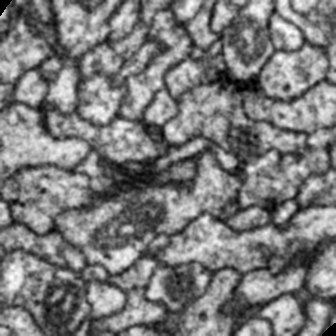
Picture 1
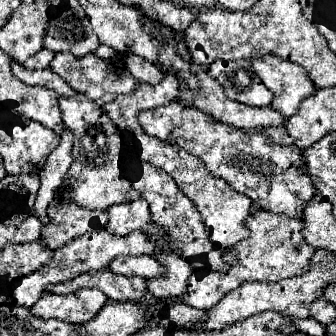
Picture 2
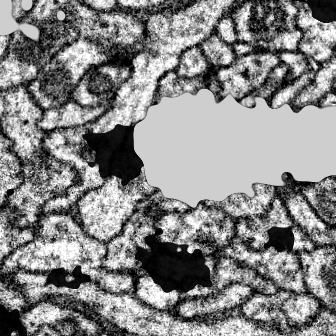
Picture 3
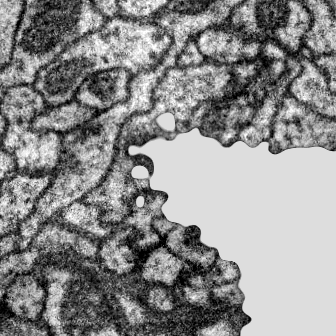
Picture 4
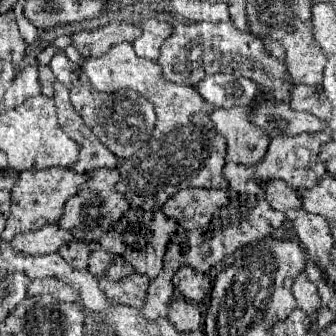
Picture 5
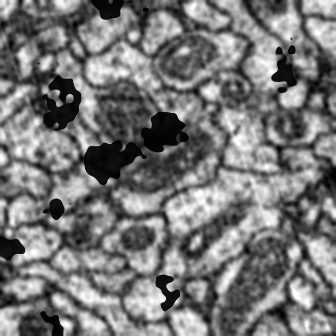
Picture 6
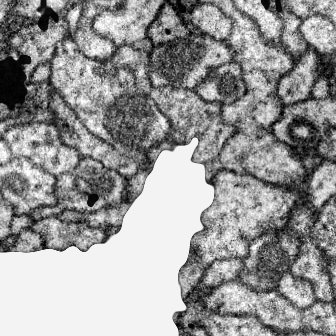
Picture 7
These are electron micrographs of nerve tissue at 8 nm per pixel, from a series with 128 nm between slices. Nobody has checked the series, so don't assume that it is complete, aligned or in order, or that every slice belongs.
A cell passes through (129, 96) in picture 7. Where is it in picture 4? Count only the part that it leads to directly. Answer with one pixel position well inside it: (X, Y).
(214, 125)

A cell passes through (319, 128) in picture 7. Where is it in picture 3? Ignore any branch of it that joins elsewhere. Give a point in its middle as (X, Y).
(70, 115)

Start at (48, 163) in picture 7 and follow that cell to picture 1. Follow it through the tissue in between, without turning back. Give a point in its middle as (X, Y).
(287, 74)

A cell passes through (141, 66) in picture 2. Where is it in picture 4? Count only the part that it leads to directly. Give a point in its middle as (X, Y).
(191, 57)

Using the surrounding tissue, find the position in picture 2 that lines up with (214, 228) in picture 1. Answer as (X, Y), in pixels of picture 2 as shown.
(180, 93)

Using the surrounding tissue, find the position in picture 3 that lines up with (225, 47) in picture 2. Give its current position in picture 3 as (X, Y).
(110, 47)

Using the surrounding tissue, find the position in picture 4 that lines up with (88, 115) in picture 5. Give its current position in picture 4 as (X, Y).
(247, 115)

